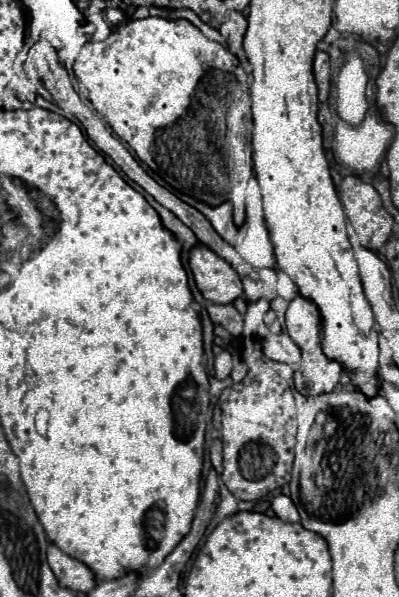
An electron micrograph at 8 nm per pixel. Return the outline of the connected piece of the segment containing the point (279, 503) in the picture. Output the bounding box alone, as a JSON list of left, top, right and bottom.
[272,495,300,523]

